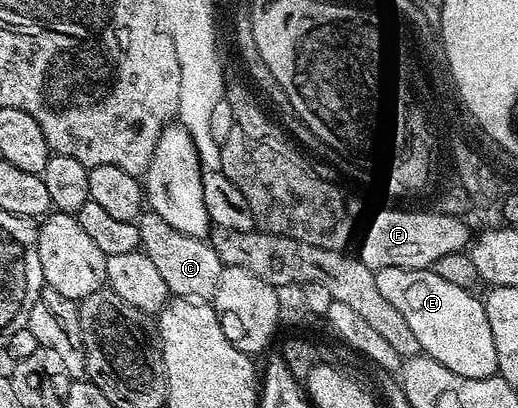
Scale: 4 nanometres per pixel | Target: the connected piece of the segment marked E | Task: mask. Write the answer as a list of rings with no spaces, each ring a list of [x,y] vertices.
[[[383,267],[375,272],[375,287],[379,287],[383,299],[407,319],[407,327],[415,331],[415,339],[419,339],[424,356],[433,357],[443,363],[443,367],[471,379],[483,379],[497,373],[495,343],[480,296],[473,297],[477,295],[470,290],[439,279],[432,268]]]

